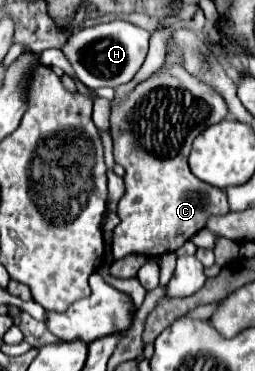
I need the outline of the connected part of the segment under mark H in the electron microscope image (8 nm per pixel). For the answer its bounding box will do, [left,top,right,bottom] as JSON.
[63,20,149,88]

